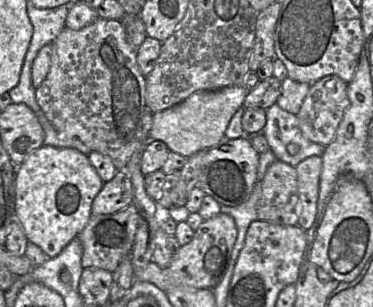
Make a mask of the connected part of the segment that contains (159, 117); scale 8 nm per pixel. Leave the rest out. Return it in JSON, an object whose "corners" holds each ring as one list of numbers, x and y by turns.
{"corners":[[242,84,195,92,178,105,154,113,149,138,164,142,171,152,186,158,199,151,221,146,220,141,225,137,229,122,243,106,248,91]]}

